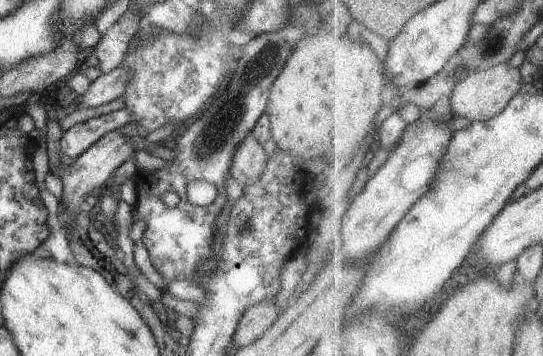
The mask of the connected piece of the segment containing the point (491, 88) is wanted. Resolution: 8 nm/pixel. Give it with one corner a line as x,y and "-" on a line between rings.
503,63
489,70
476,71
468,74
456,85
451,98
451,109
457,118
473,119
475,122
491,121
503,114
511,101
523,89
523,75
521,69
513,63

